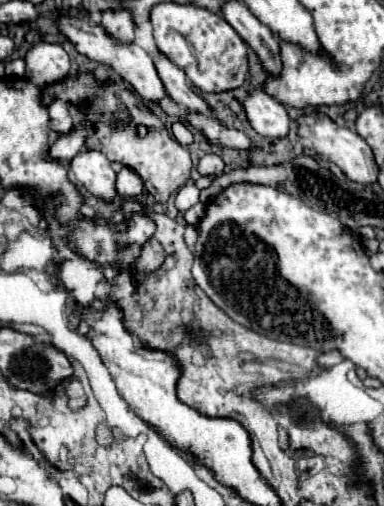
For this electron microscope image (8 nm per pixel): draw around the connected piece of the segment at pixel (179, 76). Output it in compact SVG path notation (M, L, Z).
M161 55L159 63L157 63L157 73L175 103L181 103L187 109L197 111L197 113L211 113L213 111L211 105L199 93L191 91L185 73L175 63L171 63L165 55Z

